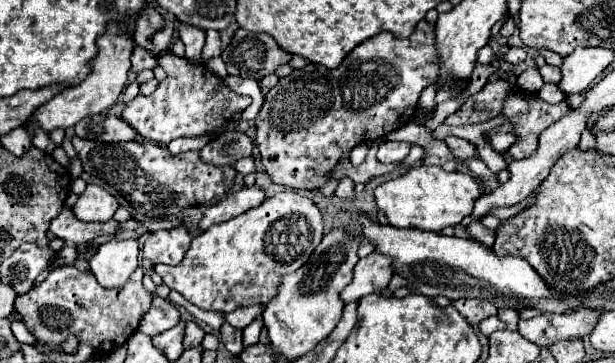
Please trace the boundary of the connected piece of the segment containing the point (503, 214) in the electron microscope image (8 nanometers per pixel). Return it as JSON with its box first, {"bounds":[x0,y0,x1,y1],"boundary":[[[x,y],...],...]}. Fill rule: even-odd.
{"bounds":[490,191,535,220],"boundary":[[[533,191],[533,193],[531,193],[531,195],[527,197],[527,199],[525,199],[521,203],[518,203],[517,205],[492,209],[490,215],[496,216],[500,220],[504,220],[513,215],[516,215],[519,211],[521,211],[524,207],[531,203],[531,201],[533,200],[533,195],[535,195],[535,191]]]}

